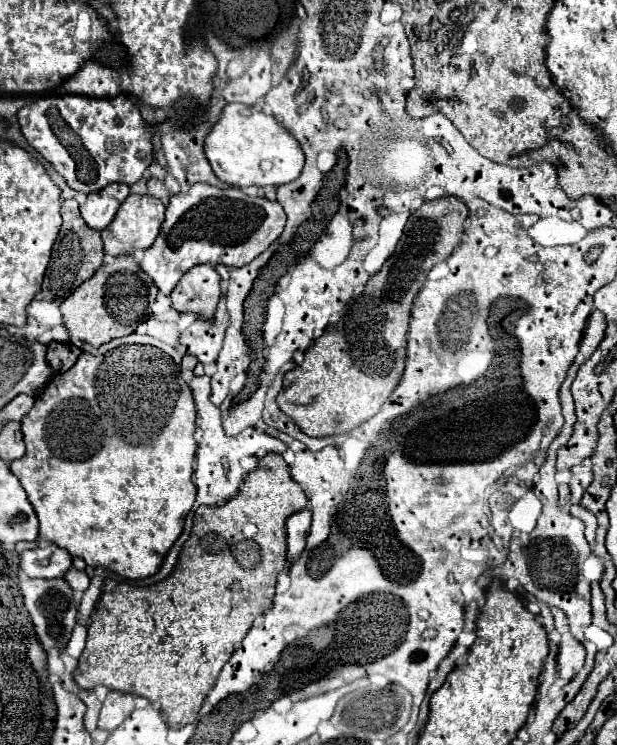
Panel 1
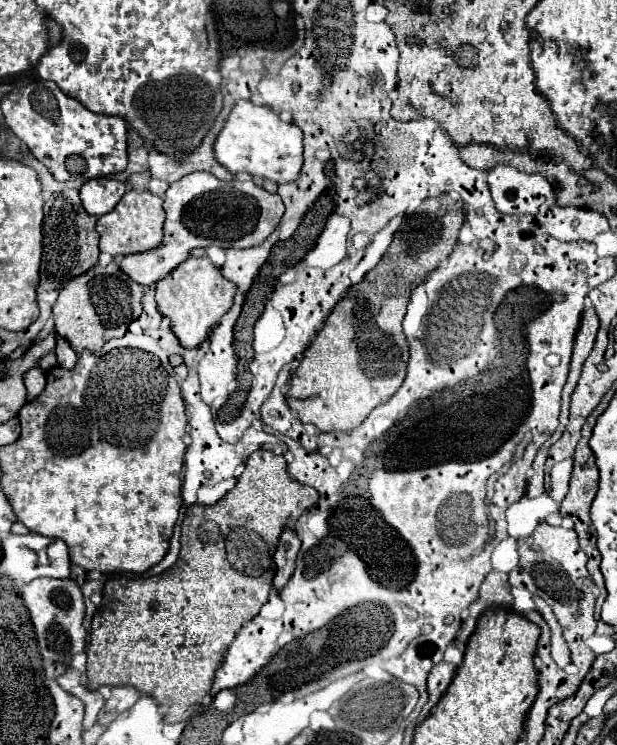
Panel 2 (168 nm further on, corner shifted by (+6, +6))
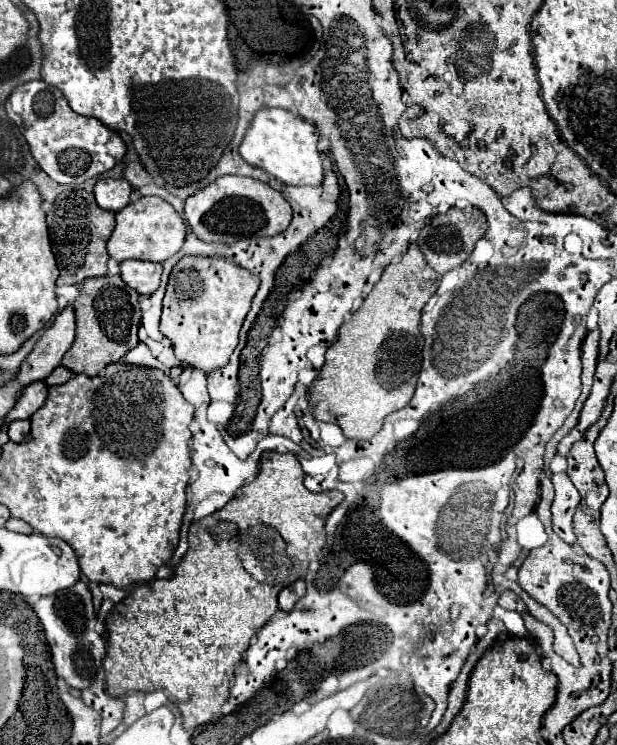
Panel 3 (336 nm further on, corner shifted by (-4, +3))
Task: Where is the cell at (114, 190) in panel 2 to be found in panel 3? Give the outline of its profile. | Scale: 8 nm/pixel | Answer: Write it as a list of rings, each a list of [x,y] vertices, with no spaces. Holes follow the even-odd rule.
[[[99,179],[93,187],[97,205],[109,211],[121,211],[129,203],[133,187],[125,179]]]

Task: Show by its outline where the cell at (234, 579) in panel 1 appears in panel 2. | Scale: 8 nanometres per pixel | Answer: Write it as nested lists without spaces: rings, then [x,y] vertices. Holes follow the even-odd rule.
[[[257,450],[253,452],[247,462],[245,462],[245,470],[243,474],[237,478],[237,484],[231,492],[227,492],[227,496],[223,496],[217,504],[213,506],[203,506],[203,504],[193,504],[187,508],[185,518],[183,518],[183,526],[181,526],[181,552],[179,552],[179,560],[165,570],[163,574],[157,576],[149,576],[149,578],[111,578],[105,582],[103,586],[103,602],[97,608],[93,622],[91,622],[91,634],[89,634],[89,644],[87,644],[87,688],[89,690],[97,690],[97,686],[133,686],[143,694],[149,694],[151,698],[155,698],[159,702],[159,706],[165,708],[165,722],[181,722],[187,720],[193,712],[201,706],[203,696],[209,692],[211,688],[211,678],[217,670],[217,666],[223,660],[223,652],[229,648],[229,644],[235,638],[235,632],[243,626],[245,620],[251,620],[259,608],[267,602],[269,598],[269,590],[273,588],[273,574],[275,574],[275,564],[273,564],[273,552],[279,544],[279,536],[283,532],[283,528],[289,524],[293,526],[293,522],[299,518],[299,514],[307,508],[313,506],[313,502],[317,500],[317,492],[311,486],[299,484],[295,480],[289,478],[287,474],[287,462],[283,456],[271,452],[271,450]]]

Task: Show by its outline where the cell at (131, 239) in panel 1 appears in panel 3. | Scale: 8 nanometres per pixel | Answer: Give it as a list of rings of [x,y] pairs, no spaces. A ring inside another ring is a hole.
[[[141,197],[139,201],[129,203],[117,213],[117,225],[107,241],[107,251],[109,257],[113,257],[115,261],[141,259],[141,261],[163,263],[181,249],[183,239],[185,239],[183,217],[167,201],[159,197]]]

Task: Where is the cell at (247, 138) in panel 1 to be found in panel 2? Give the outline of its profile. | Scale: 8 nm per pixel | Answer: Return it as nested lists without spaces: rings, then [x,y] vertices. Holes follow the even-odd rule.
[[[237,100],[225,126],[213,142],[215,160],[229,172],[247,172],[251,176],[261,176],[277,184],[293,182],[299,176],[303,164],[303,132],[295,124],[283,122],[271,108],[255,106],[249,100]]]

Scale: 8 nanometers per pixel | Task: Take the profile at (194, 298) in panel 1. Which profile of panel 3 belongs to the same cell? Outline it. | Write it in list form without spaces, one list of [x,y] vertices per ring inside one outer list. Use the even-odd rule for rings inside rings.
[[[183,257],[169,275],[169,283],[163,297],[161,333],[171,341],[175,357],[205,375],[225,367],[233,349],[241,325],[251,309],[251,301],[259,289],[259,279],[223,257]]]

